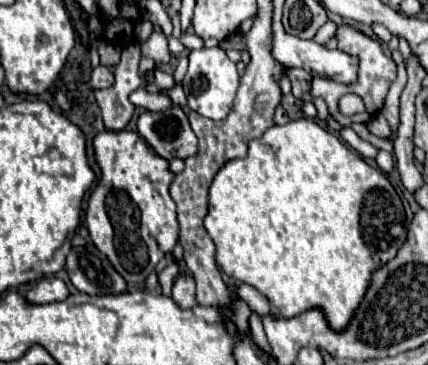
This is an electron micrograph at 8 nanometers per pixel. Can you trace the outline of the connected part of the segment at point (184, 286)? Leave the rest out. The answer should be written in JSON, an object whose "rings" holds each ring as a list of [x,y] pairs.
{"rings":[[[179,275],[173,283],[173,301],[181,307],[181,309],[189,309],[195,307],[195,279],[191,275]]]}

